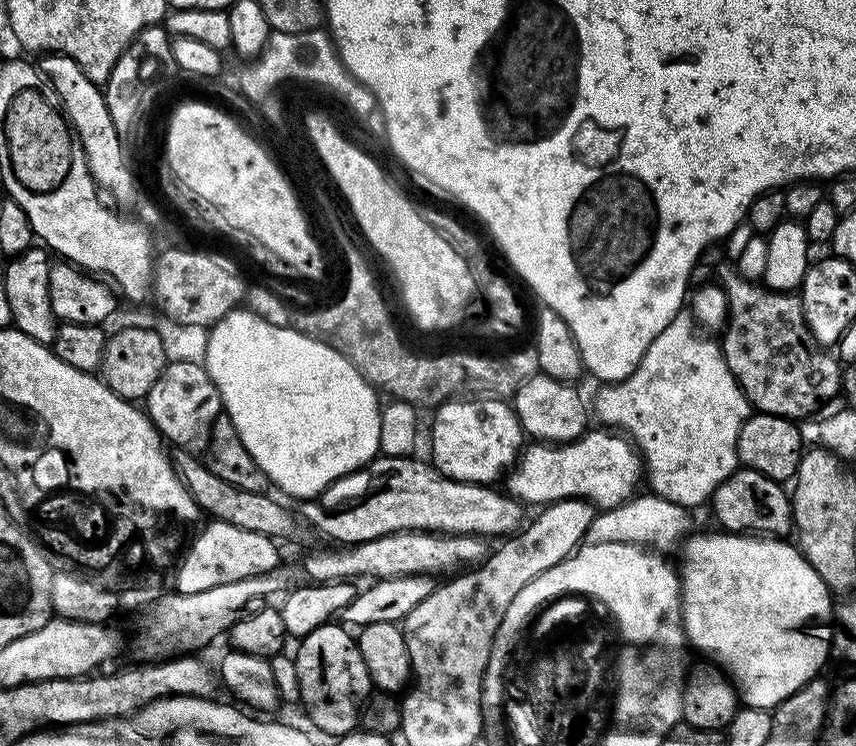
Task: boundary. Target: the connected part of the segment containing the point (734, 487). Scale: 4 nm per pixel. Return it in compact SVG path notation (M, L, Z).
M742 474L735 475L726 483L717 486L710 497L710 507L716 511L716 520L721 529L737 534L759 534L764 538L779 537L787 528L793 527L792 502L789 493L783 492L777 481L759 474L747 480Z

